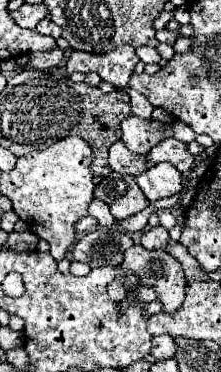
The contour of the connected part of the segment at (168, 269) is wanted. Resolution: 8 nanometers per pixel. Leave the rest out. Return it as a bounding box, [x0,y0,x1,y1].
[121,244,187,312]

